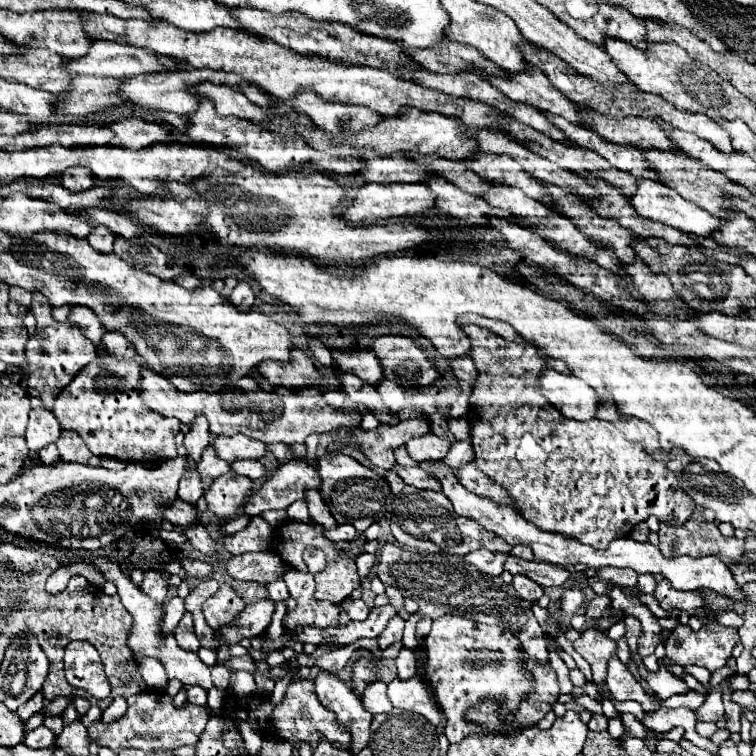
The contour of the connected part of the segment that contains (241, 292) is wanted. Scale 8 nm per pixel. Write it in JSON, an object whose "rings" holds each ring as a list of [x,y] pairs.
{"rings":[[[239,282],[229,296],[229,304],[233,304],[239,312],[249,312],[253,302],[255,302],[255,294],[247,282]]]}

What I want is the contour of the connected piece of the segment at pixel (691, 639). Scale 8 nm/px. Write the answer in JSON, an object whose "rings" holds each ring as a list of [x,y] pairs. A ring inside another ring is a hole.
{"rings":[[[679,624],[675,638],[667,640],[665,666],[695,664],[715,672],[725,666],[737,642],[739,634],[729,626],[721,626],[721,632],[717,632],[717,624],[705,624],[699,632],[693,632],[689,626]]]}

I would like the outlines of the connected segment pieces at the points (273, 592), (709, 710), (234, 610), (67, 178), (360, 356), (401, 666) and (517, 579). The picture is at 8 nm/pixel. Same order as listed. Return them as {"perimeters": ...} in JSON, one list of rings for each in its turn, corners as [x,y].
{"perimeters":[[[[283,578],[277,580],[277,582],[273,582],[273,584],[269,584],[269,586],[267,586],[267,592],[269,592],[271,600],[275,600],[275,602],[279,602],[279,600],[287,600],[287,598],[289,598],[289,590],[287,590]]],[[[715,686],[711,690],[711,694],[707,696],[707,702],[697,710],[697,720],[711,720],[715,722],[717,718],[723,718],[723,702],[721,702],[721,696],[723,696],[723,686]]],[[[223,584],[211,598],[205,600],[203,614],[211,628],[219,628],[231,622],[243,608],[245,608],[245,600],[239,598],[229,584]]],[[[67,168],[61,176],[61,186],[71,190],[71,192],[83,192],[83,190],[89,190],[93,188],[93,172],[89,168]]],[[[329,348],[329,350],[331,350],[335,366],[341,368],[343,372],[355,374],[361,380],[371,382],[371,384],[377,384],[383,378],[381,364],[379,364],[379,360],[375,358],[373,352],[369,352],[369,350],[343,352],[343,350],[337,350],[337,348]]],[[[403,646],[395,662],[397,662],[397,674],[399,674],[401,680],[409,680],[409,678],[415,676],[415,672],[417,672],[417,660],[415,660],[413,650]]],[[[513,576],[513,586],[515,590],[521,594],[523,600],[529,600],[529,602],[537,602],[541,596],[543,596],[543,590],[541,586],[537,586],[533,580],[529,580],[527,576]]]]}

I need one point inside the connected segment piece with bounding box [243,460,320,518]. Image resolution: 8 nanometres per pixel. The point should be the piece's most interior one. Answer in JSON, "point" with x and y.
{"point":[291,478]}

